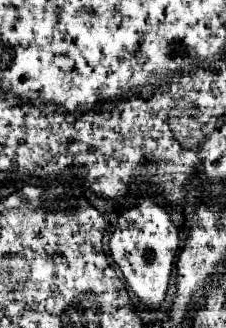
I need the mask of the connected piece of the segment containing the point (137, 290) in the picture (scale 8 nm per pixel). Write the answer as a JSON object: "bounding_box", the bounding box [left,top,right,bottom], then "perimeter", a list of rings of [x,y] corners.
{"bounding_box":[110,196,178,310],"perimeter":[[[148,196],[140,198],[138,206],[130,208],[118,218],[118,226],[110,238],[110,254],[130,292],[134,292],[134,296],[140,298],[148,310],[156,310],[164,302],[178,248],[178,228],[170,220],[170,214]]]}

